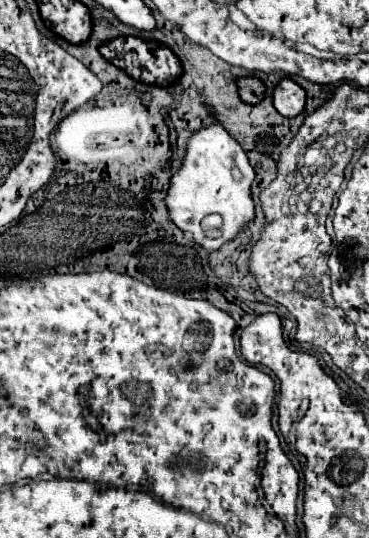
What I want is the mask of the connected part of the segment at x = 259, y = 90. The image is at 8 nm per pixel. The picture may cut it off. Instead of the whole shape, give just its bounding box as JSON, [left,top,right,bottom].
[238,77,266,105]

